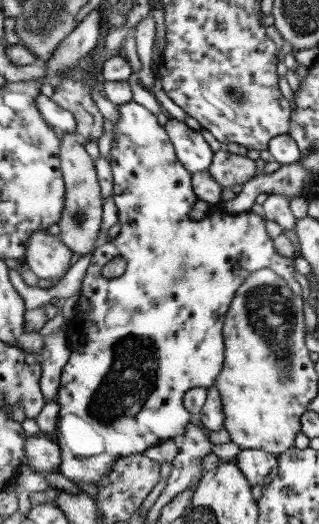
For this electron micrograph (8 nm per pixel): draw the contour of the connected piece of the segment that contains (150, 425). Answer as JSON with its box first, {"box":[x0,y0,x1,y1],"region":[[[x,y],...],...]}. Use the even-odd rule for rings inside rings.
{"box":[55,100,300,484],"region":[[[130,100],[119,106],[119,118],[112,123],[114,137],[110,146],[109,164],[113,178],[113,199],[116,205],[116,215],[120,233],[105,244],[98,244],[92,251],[89,264],[86,267],[84,277],[79,288],[79,297],[74,308],[73,316],[65,323],[63,334],[69,349],[67,362],[63,365],[59,386],[57,389],[57,402],[59,405],[58,421],[56,422],[55,441],[58,444],[61,457],[61,465],[56,469],[66,479],[70,479],[74,484],[76,481],[82,483],[94,483],[110,471],[112,463],[118,458],[127,455],[142,454],[145,449],[172,439],[176,435],[184,434],[185,427],[189,422],[190,413],[182,410],[184,393],[192,388],[208,388],[214,383],[214,378],[218,375],[223,362],[223,347],[221,336],[221,325],[230,301],[234,297],[234,291],[240,285],[245,275],[252,271],[268,268],[277,273],[286,285],[293,291],[292,295],[300,295],[300,285],[294,278],[293,258],[280,256],[273,249],[272,239],[266,234],[264,224],[265,218],[260,217],[250,211],[238,213],[222,212],[218,207],[212,207],[206,215],[199,221],[188,218],[188,211],[198,198],[194,196],[191,187],[191,174],[186,171],[184,165],[176,160],[176,156],[166,135],[165,129],[158,125],[156,116],[146,110],[142,105]],[[115,255],[122,256],[125,261],[125,273],[118,277],[106,279],[100,275],[100,268]]]}

